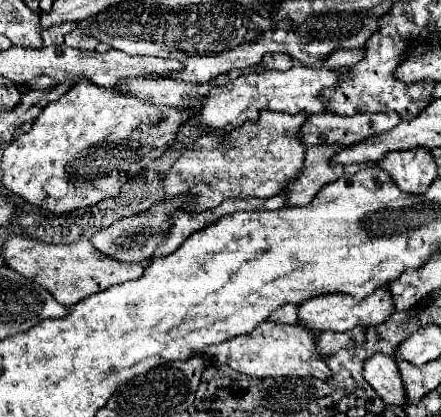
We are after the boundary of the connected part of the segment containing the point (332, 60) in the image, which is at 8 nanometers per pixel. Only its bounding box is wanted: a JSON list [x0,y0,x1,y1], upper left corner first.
[324,48,362,70]

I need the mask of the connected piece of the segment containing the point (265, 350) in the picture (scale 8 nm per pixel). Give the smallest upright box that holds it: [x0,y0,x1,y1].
[204,320,328,380]

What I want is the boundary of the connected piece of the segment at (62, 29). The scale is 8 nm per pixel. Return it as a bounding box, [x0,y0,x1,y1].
[42,22,76,46]

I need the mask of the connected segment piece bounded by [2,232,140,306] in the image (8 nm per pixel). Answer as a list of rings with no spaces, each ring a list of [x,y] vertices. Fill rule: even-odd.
[[[22,232],[10,234],[2,258],[10,268],[20,272],[22,276],[34,280],[36,284],[44,286],[60,304],[64,306],[74,306],[76,302],[84,300],[86,296],[92,296],[96,292],[102,292],[110,288],[112,284],[120,284],[132,278],[138,278],[138,266],[136,264],[124,264],[118,260],[112,260],[112,256],[104,256],[96,252],[90,240],[80,240],[74,244],[64,244],[64,246],[54,246],[54,244],[44,244],[38,240],[32,240],[30,236],[24,236]]]

